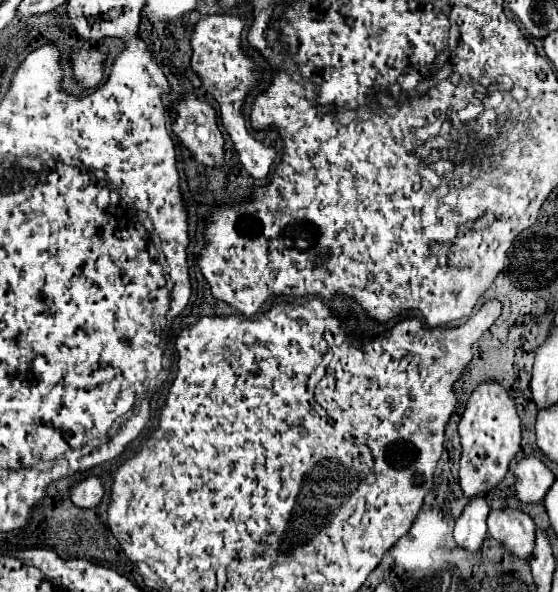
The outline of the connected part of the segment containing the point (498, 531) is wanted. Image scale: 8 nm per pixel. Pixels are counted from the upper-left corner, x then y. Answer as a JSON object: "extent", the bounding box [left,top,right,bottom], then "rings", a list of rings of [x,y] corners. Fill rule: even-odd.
{"extent":[488,510,536,560],"rings":[[[492,510],[488,516],[488,534],[500,542],[510,556],[530,560],[536,528],[530,516],[516,510]]]}

